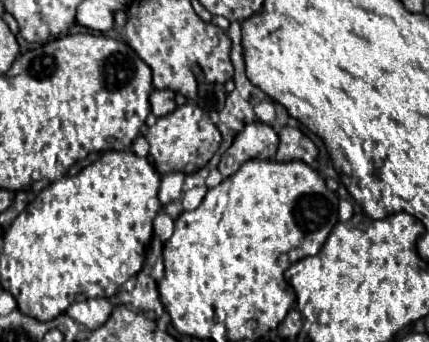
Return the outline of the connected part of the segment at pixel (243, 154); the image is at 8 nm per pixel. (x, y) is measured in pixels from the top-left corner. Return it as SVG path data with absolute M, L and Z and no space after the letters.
M263 122L247 124L241 130L241 134L237 134L231 148L227 150L227 154L233 156L233 164L231 166L225 166L223 162L219 164L221 176L229 178L231 174L235 174L239 170L239 166L243 162L247 162L251 158L259 158L259 160L275 158L277 144L279 144L279 136L271 126L267 126Z

